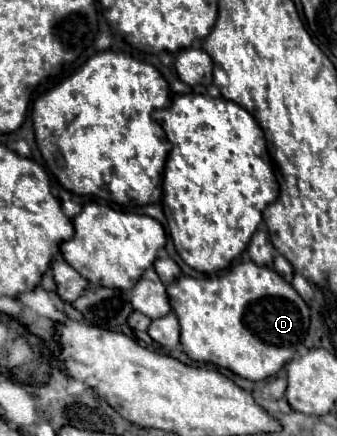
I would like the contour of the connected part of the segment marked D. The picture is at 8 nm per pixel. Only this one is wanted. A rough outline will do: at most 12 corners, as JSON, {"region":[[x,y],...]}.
{"region":[[241,262],[167,294],[185,354],[247,380],[275,376],[309,306]]}

